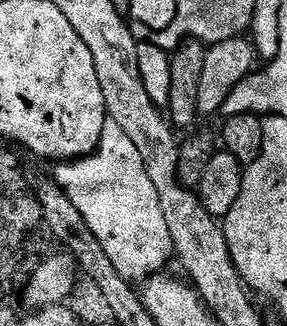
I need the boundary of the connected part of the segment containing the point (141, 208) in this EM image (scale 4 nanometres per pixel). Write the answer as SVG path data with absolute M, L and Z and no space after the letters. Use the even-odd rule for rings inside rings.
M108 122L104 126L104 134L96 151L77 162L59 163L55 168L58 169L52 174L52 180L66 192L76 210L84 214L84 222L88 222L92 234L99 239L104 254L108 255L112 266L115 266L122 276L148 278L165 269L163 267L174 256L172 234L169 233L156 186L152 186L152 178L148 178L148 170L144 170L144 158L140 158L136 146L132 146L132 138L128 138L128 134L120 130L120 126Z

